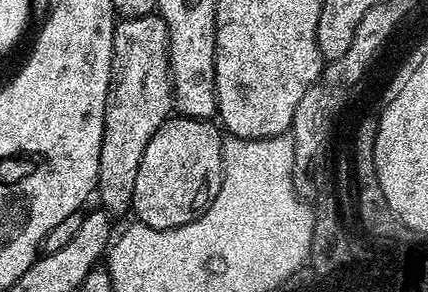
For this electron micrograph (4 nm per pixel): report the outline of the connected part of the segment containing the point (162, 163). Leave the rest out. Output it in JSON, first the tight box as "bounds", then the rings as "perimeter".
{"bounds":[133,114,224,228],"perimeter":[[[178,114],[172,115],[149,138],[145,154],[141,154],[141,166],[137,169],[137,182],[133,185],[133,216],[138,223],[150,228],[176,228],[193,222],[213,202],[223,181],[224,133],[214,128],[211,120],[198,120]]]}

